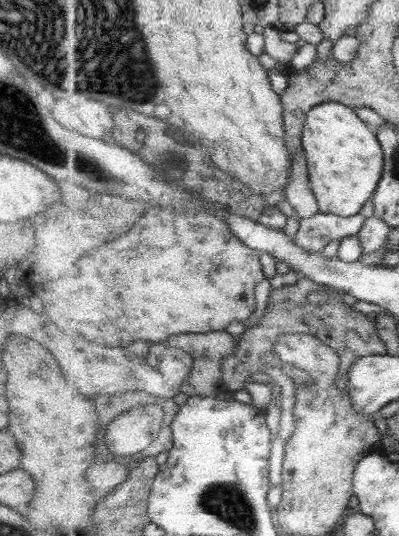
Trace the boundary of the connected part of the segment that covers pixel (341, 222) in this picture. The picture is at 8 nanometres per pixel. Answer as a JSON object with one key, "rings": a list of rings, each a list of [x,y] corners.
{"rings":[[[370,198],[364,209],[356,216],[344,217],[336,214],[319,213],[301,219],[299,220],[299,229],[293,238],[298,245],[306,248],[306,252],[322,253],[330,242],[342,241],[346,236],[354,238],[362,230],[362,226],[368,221],[368,218],[375,216],[373,201],[374,198]]]}

